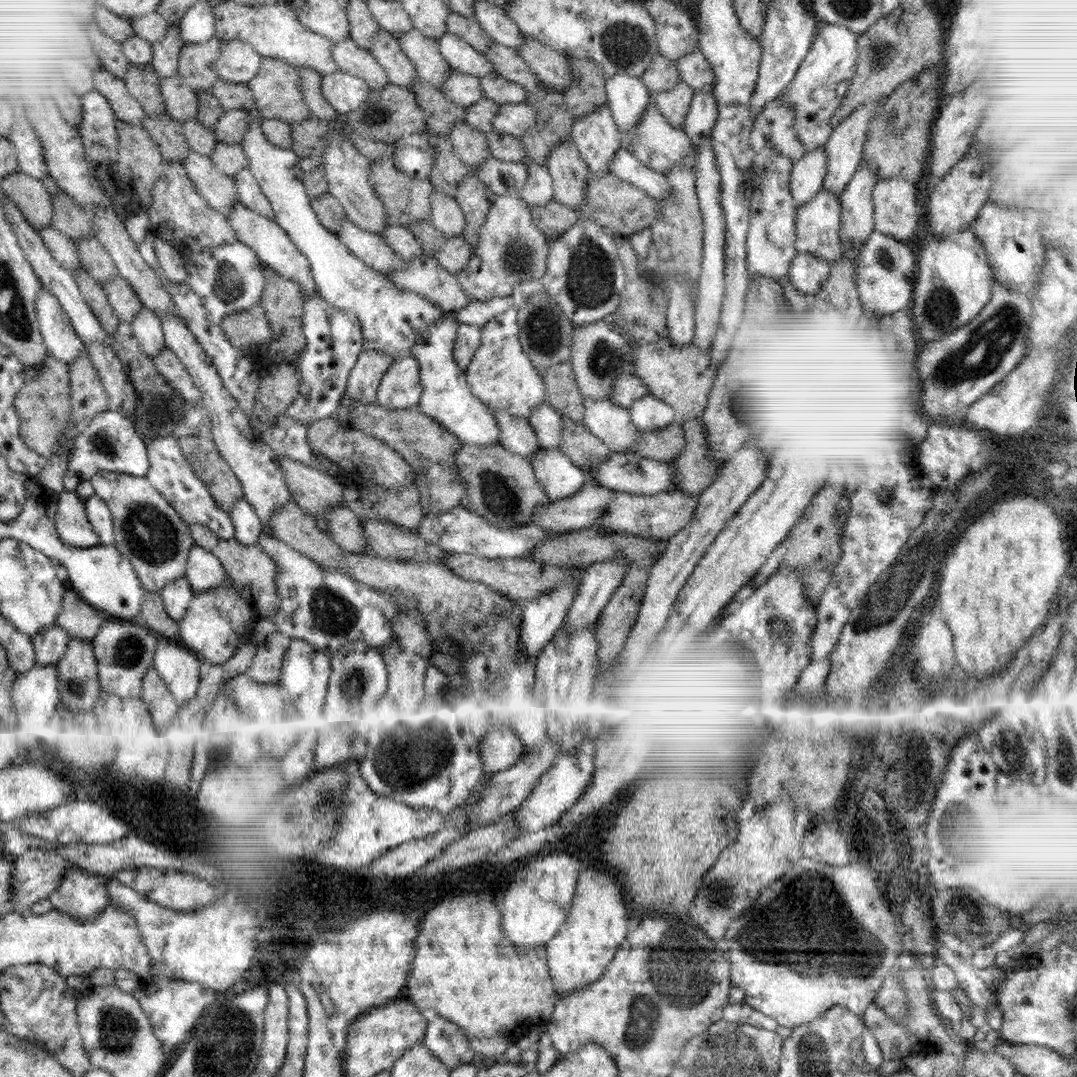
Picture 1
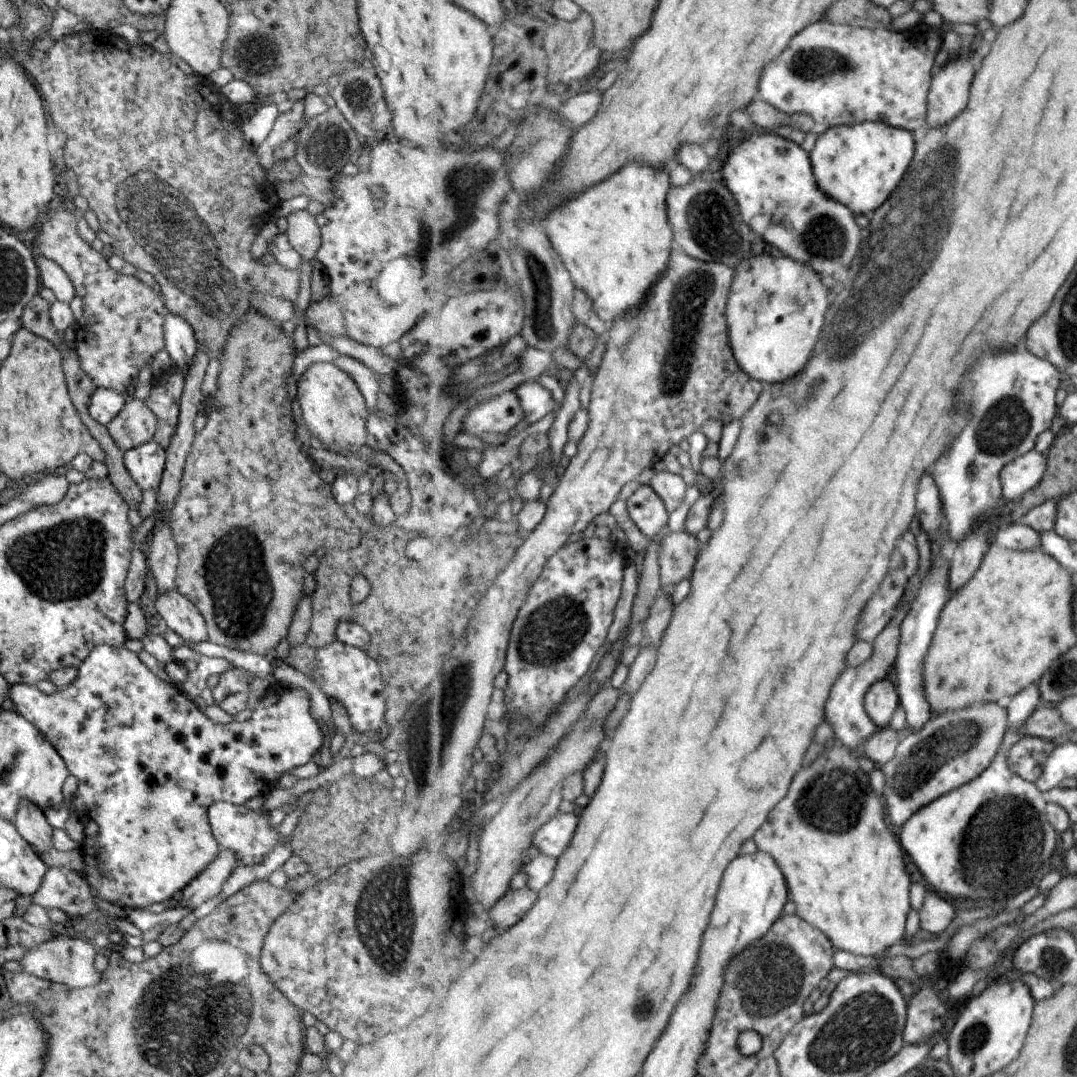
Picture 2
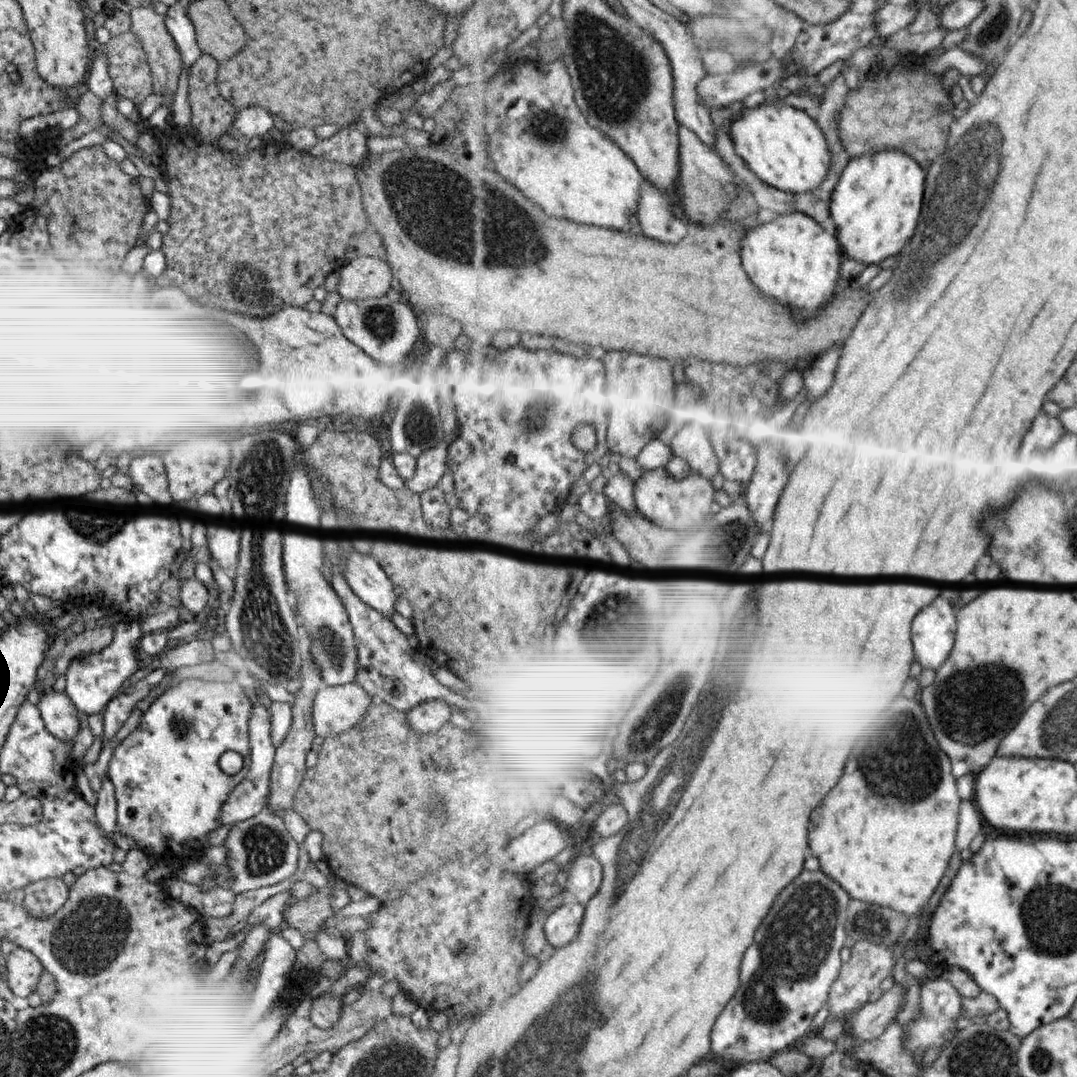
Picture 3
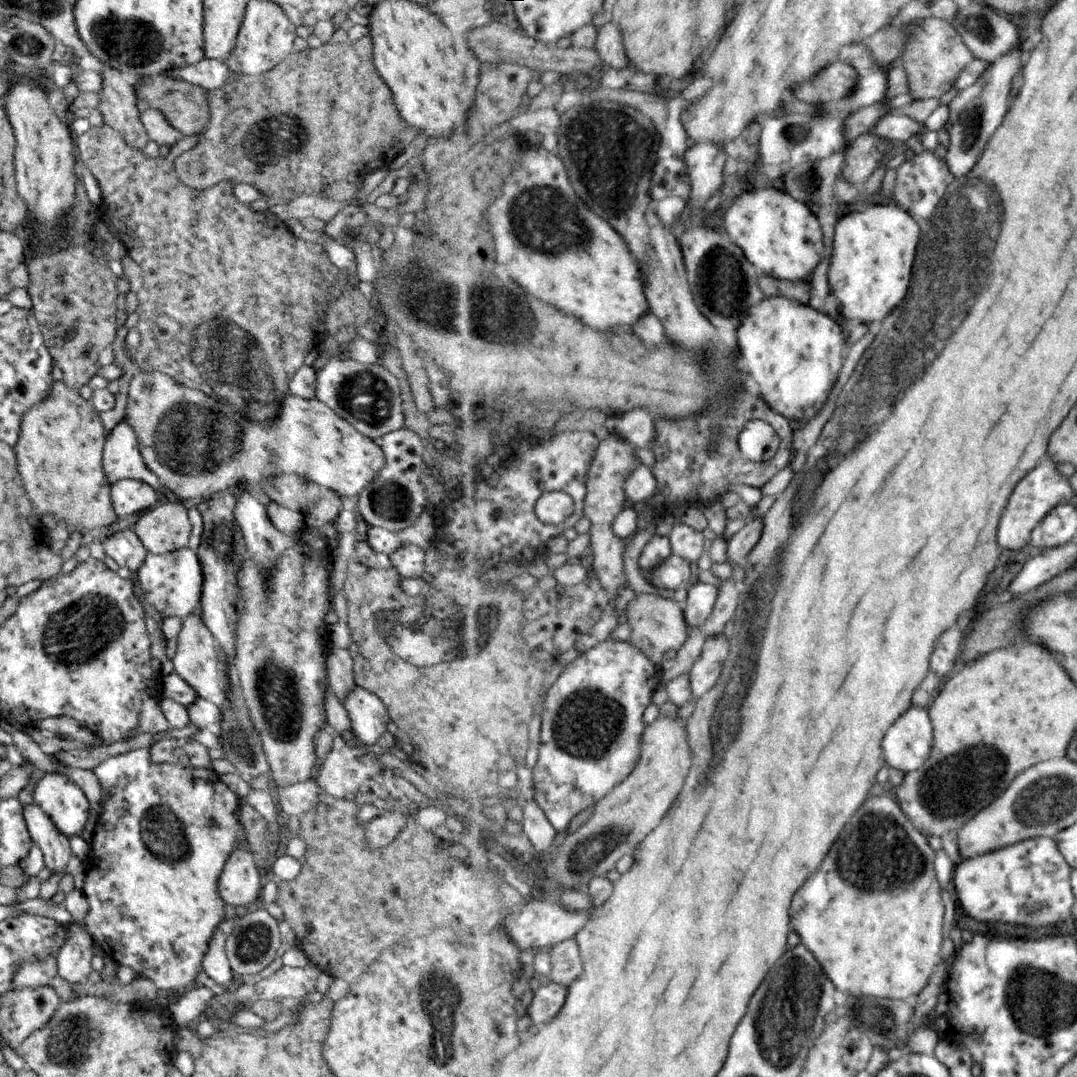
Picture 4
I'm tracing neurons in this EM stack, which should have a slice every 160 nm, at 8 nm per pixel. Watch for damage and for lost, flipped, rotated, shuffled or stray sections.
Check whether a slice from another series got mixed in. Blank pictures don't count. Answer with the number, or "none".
1

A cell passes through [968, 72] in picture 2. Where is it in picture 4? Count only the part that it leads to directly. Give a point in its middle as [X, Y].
[977, 112]

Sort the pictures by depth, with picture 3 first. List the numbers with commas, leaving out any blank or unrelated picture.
3, 4, 2

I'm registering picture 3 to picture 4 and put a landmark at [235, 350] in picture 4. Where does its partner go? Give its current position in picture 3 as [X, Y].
[248, 271]

